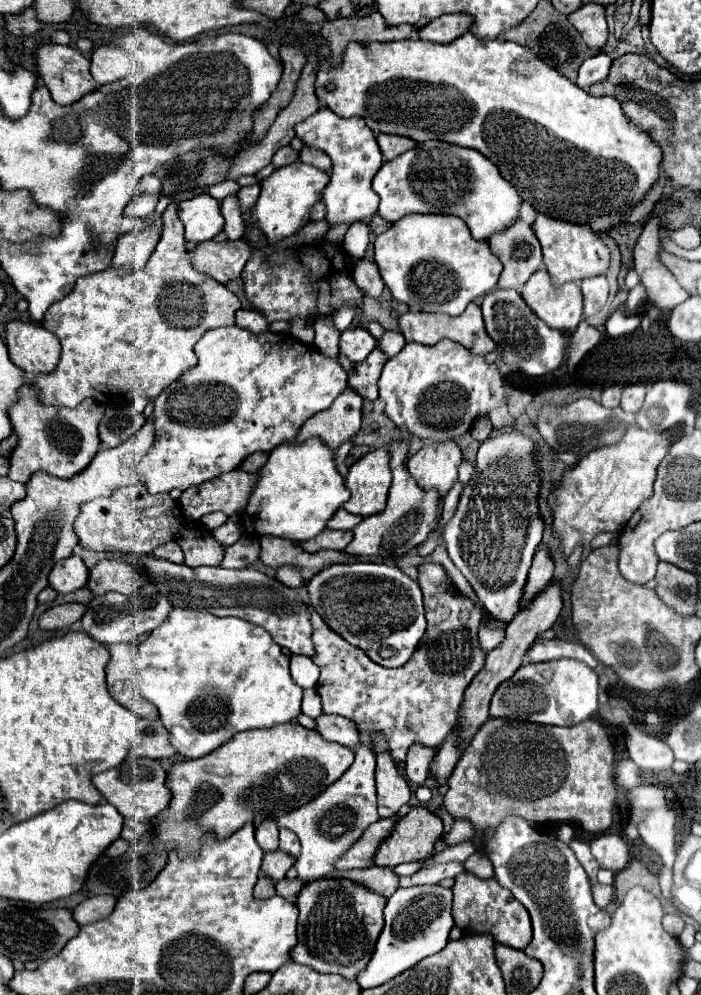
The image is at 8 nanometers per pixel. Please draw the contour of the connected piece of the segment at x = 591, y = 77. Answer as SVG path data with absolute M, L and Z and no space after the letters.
M600 51L598 55L586 59L586 61L580 65L580 73L578 73L576 83L578 83L582 89L588 89L592 83L604 81L604 79L608 77L610 65L612 65L612 59L610 59L604 51Z

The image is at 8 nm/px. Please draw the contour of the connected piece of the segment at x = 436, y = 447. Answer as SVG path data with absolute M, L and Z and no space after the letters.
M448 441L424 445L414 457L408 459L406 469L424 491L436 489L442 499L456 483L460 463L462 451L454 441Z

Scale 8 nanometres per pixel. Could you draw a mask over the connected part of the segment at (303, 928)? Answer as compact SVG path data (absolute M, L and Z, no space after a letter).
M320 879L304 885L296 899L296 907L300 911L298 915L298 943L290 951L290 959L302 965L312 967L318 973L338 973L346 979L354 979L360 969L364 969L366 961L372 957L372 949L376 945L376 939L384 927L384 911L386 899L378 893L368 891L362 885L356 885L348 879Z

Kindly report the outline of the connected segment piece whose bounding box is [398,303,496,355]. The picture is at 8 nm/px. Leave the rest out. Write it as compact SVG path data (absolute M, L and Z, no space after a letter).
M470 303L468 309L458 317L450 317L450 315L442 315L442 313L436 315L436 313L412 313L412 311L408 311L408 313L400 315L398 325L400 325L400 333L404 335L406 341L416 341L422 345L436 345L440 339L450 339L450 341L464 345L468 351L472 351L476 355L486 355L488 351L496 349L496 343L486 333L482 313L480 313L480 307L476 303Z

